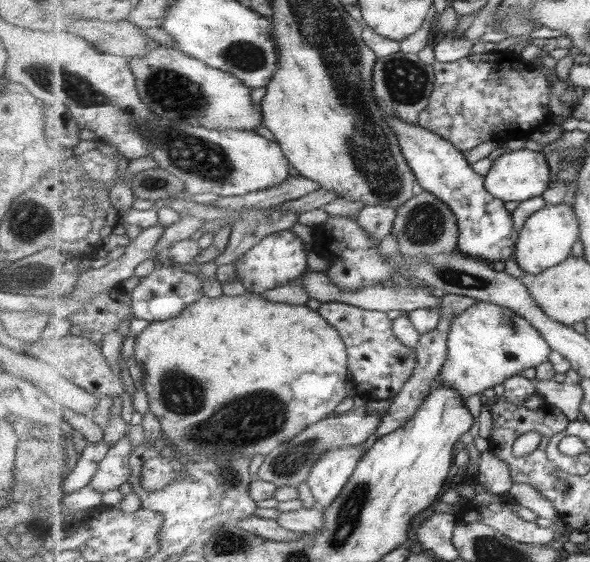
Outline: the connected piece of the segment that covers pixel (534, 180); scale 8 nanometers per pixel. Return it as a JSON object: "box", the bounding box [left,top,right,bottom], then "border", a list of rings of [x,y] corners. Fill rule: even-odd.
{"box":[485,148,551,202],"border":[[[523,148],[504,152],[494,160],[491,171],[485,176],[485,187],[489,193],[503,201],[524,202],[541,197],[547,191],[550,181],[551,170],[543,152]]]}

